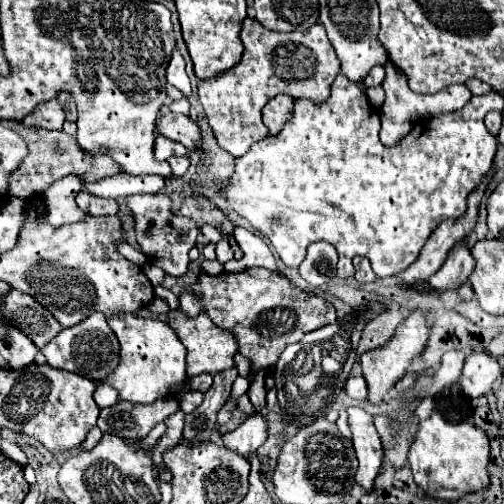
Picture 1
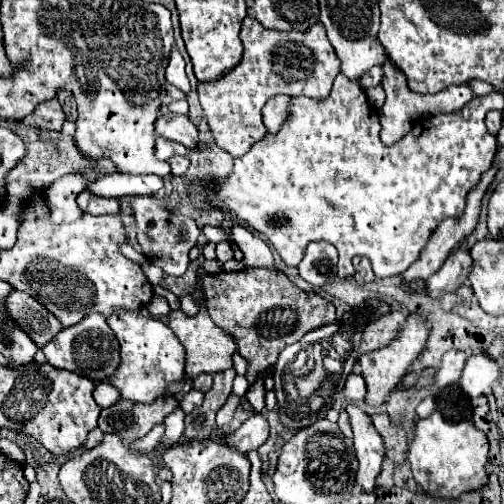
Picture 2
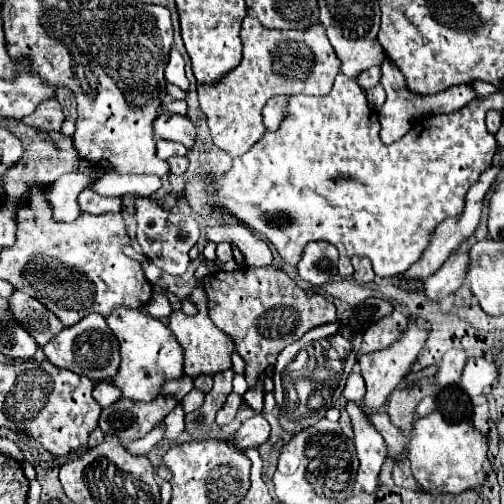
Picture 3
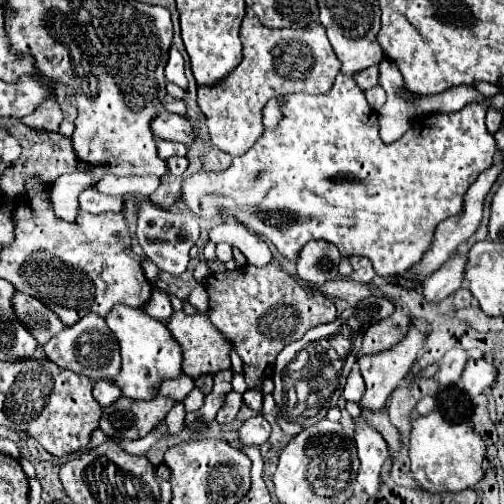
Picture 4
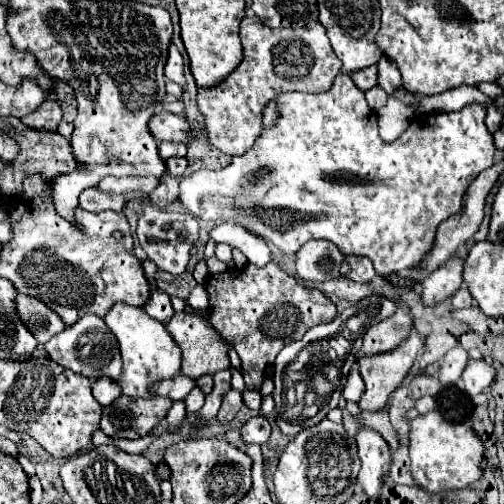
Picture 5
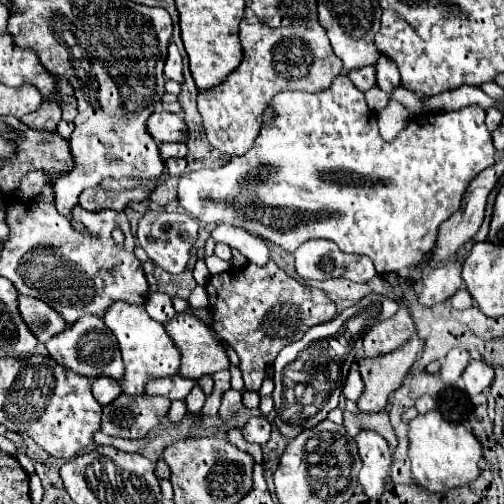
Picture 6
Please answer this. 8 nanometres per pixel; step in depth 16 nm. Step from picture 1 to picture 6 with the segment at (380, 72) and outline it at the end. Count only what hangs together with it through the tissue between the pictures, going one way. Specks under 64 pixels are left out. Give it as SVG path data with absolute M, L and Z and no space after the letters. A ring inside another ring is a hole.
M368 66L368 68L360 68L356 72L350 72L350 80L362 90L370 90L372 86L376 86L376 72L374 72L374 66Z

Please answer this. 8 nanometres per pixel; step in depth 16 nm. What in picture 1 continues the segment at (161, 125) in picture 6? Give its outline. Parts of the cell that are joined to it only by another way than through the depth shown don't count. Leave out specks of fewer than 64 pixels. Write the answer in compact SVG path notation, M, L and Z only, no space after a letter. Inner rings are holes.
M164 112L156 124L156 132L162 134L164 138L184 144L190 152L202 152L202 130L188 116Z

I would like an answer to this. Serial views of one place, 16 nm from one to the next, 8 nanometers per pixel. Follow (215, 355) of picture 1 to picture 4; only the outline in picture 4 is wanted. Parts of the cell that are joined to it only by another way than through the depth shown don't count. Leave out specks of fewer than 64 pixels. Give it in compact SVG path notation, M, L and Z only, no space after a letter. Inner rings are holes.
M192 290L189 298L190 303L197 309L196 316L186 316L184 312L174 312L168 320L168 330L178 340L178 344L184 350L184 374L190 378L198 378L202 374L216 374L220 370L232 368L230 364L230 352L232 342L222 336L222 332L210 322L208 316L208 295L203 290Z

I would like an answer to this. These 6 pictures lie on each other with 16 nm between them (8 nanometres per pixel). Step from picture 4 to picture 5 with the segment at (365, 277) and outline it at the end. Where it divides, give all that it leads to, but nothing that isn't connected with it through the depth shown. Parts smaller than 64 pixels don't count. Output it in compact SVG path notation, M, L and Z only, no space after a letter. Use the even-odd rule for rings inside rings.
M346 256L346 260L348 260L350 268L352 268L352 272L348 274L350 280L368 284L376 276L374 266L372 266L372 262L368 258L364 258L364 256Z

